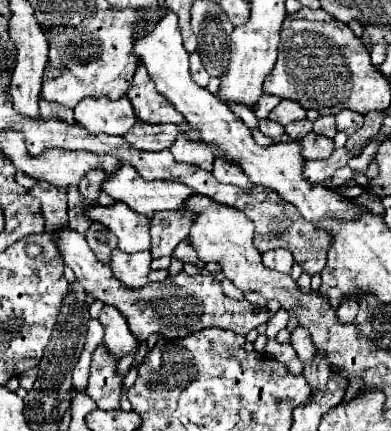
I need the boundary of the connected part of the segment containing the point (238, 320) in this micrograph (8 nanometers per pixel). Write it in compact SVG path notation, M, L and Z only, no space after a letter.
M62 226L62 228L56 228L50 236L52 236L54 246L62 254L64 264L74 270L86 294L96 300L102 300L104 304L116 306L124 314L124 318L128 320L128 326L132 328L132 334L140 342L146 340L150 334L160 334L164 338L178 338L178 336L186 336L188 332L196 332L196 330L204 330L212 326L240 332L242 336L246 336L250 330L254 330L258 324L270 318L268 308L252 306L246 300L242 302L228 300L222 294L220 282L206 274L186 276L180 272L178 276L174 278L170 276L164 282L150 282L140 290L128 290L124 288L124 284L120 284L112 276L112 270L108 264L102 264L96 260L96 256L92 254L82 234L78 234L70 226Z

